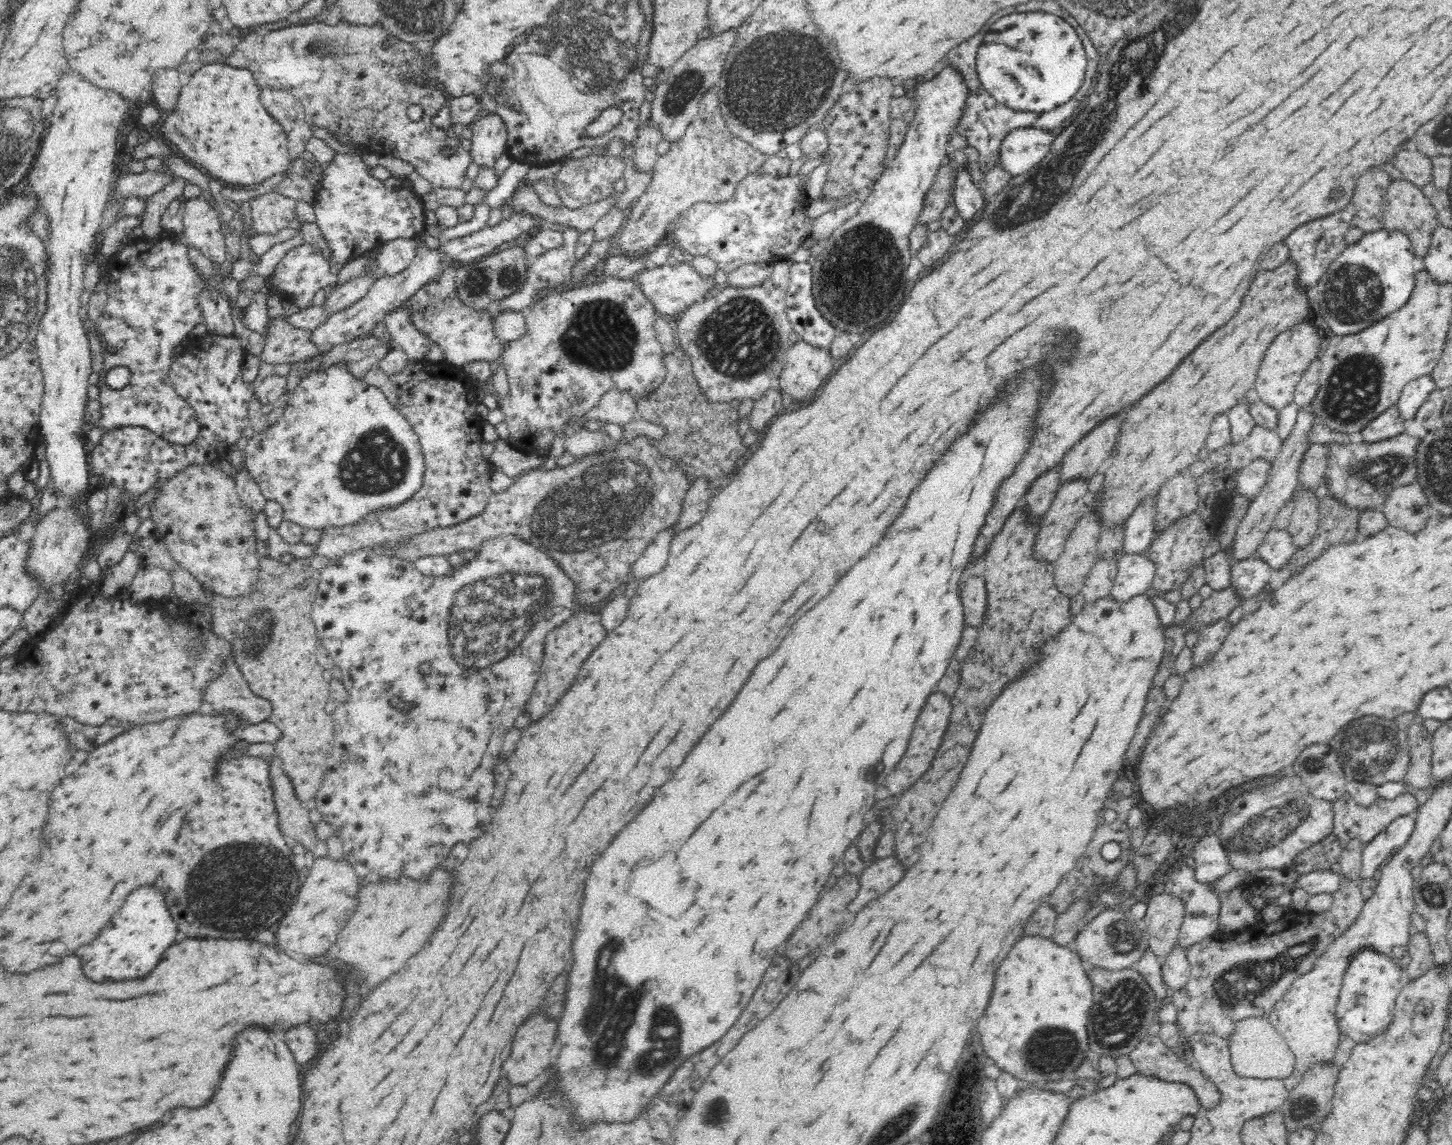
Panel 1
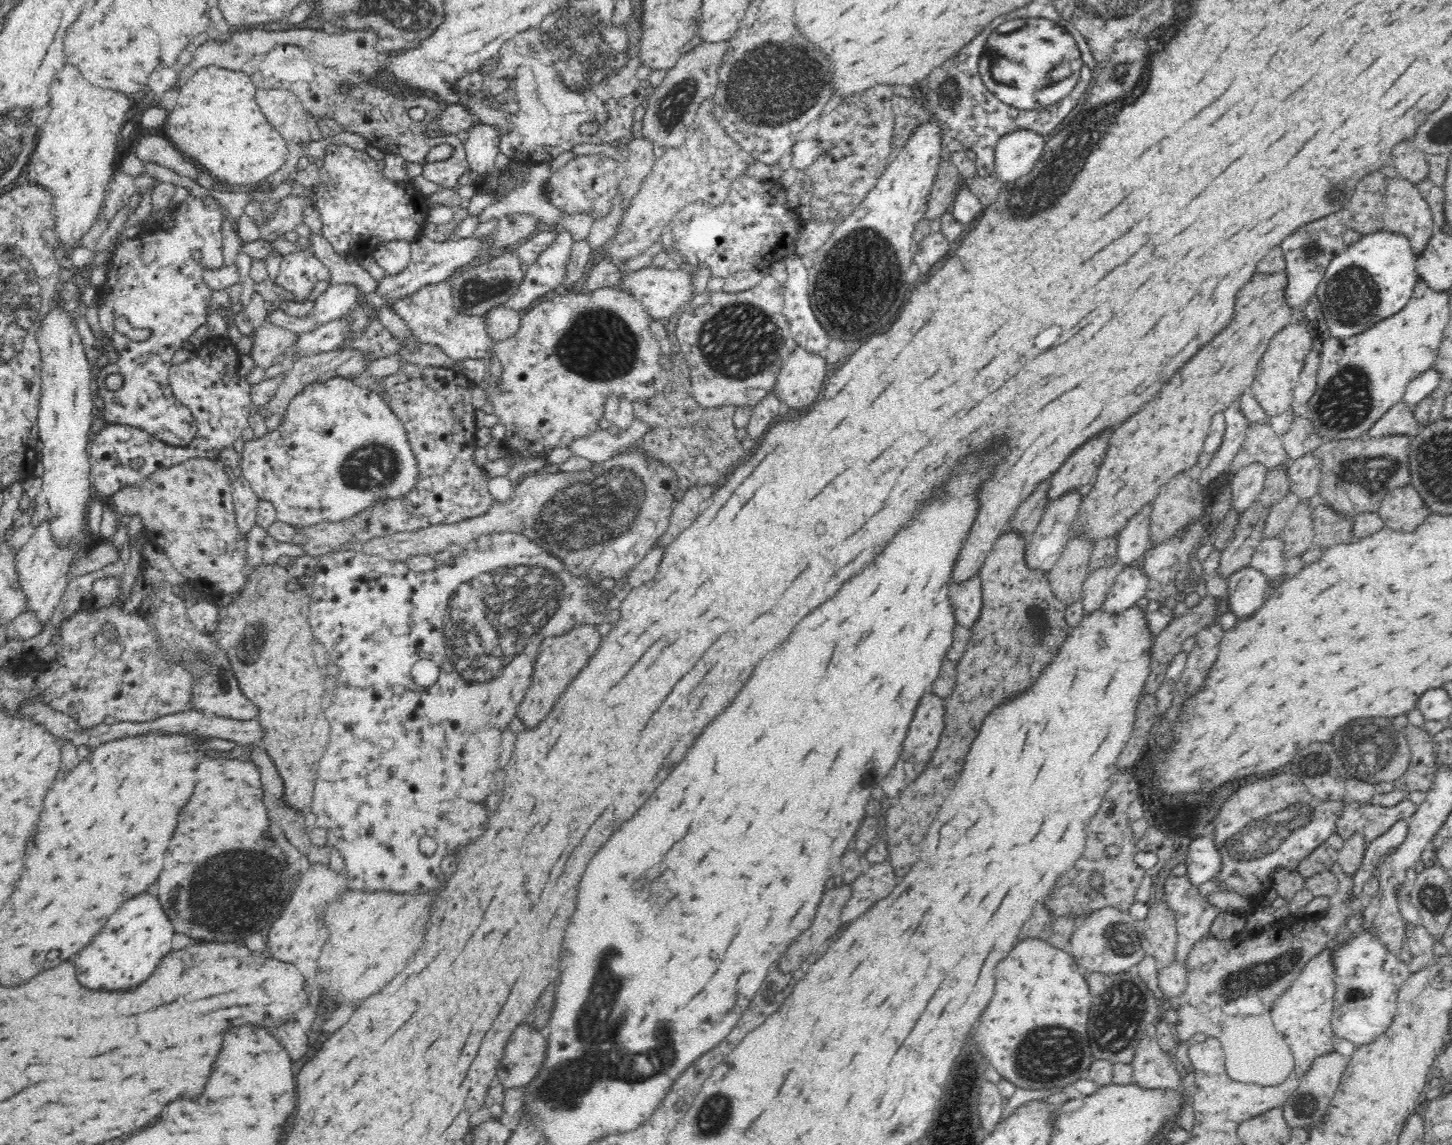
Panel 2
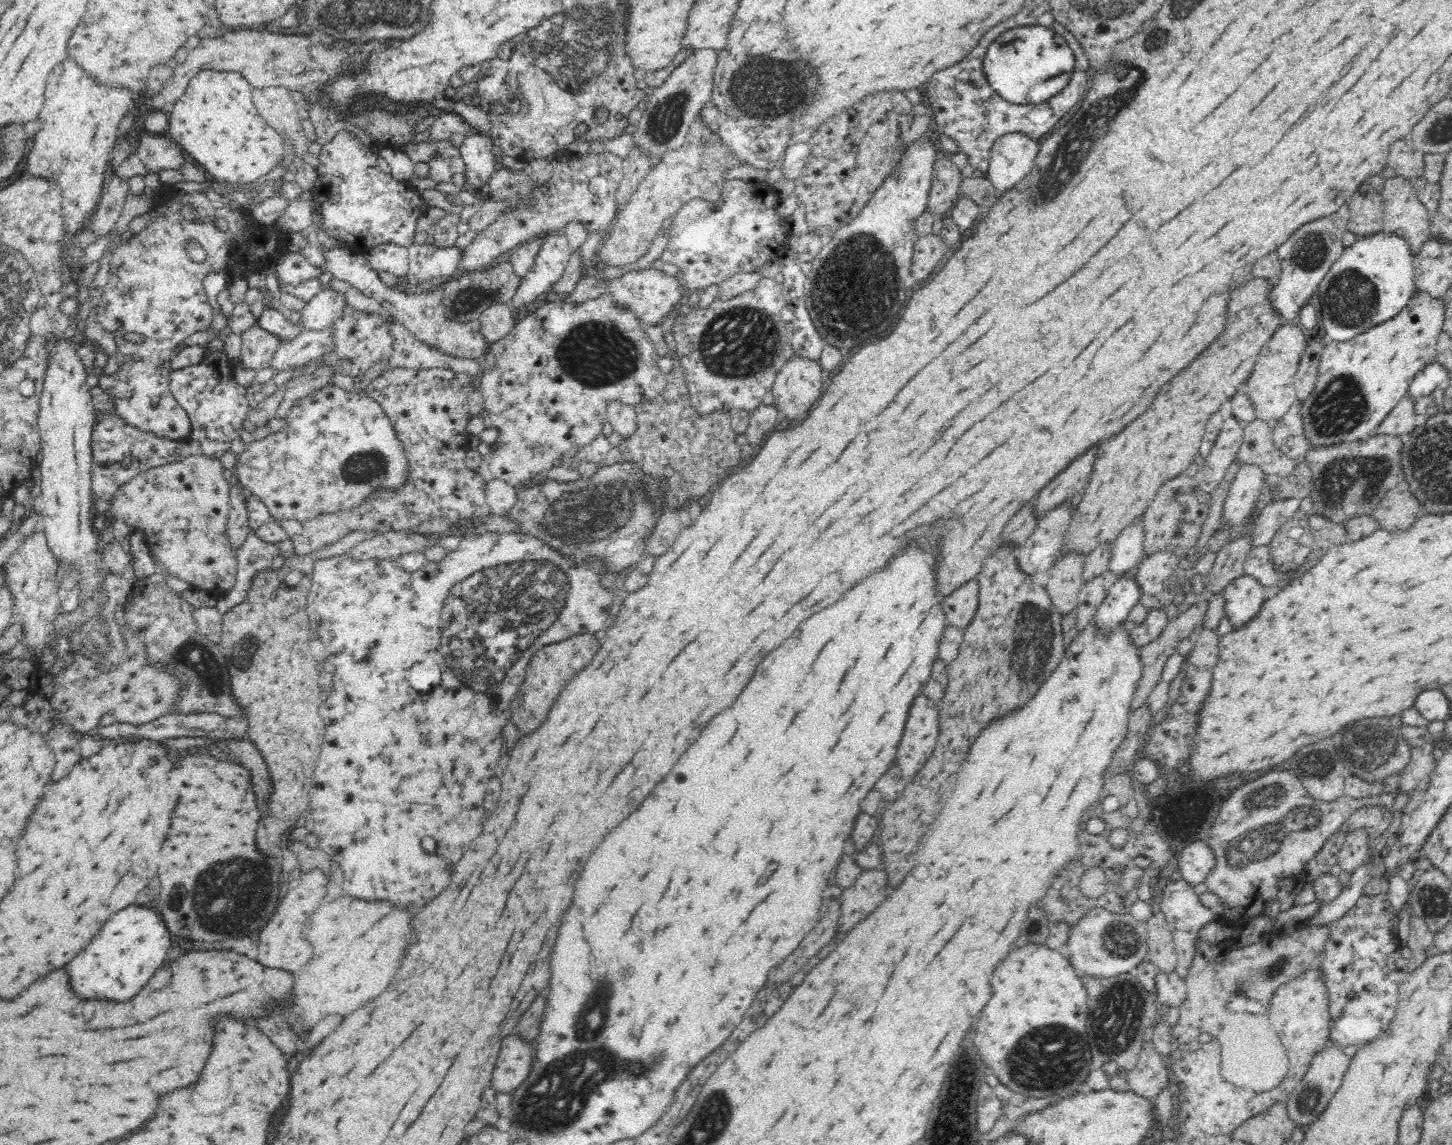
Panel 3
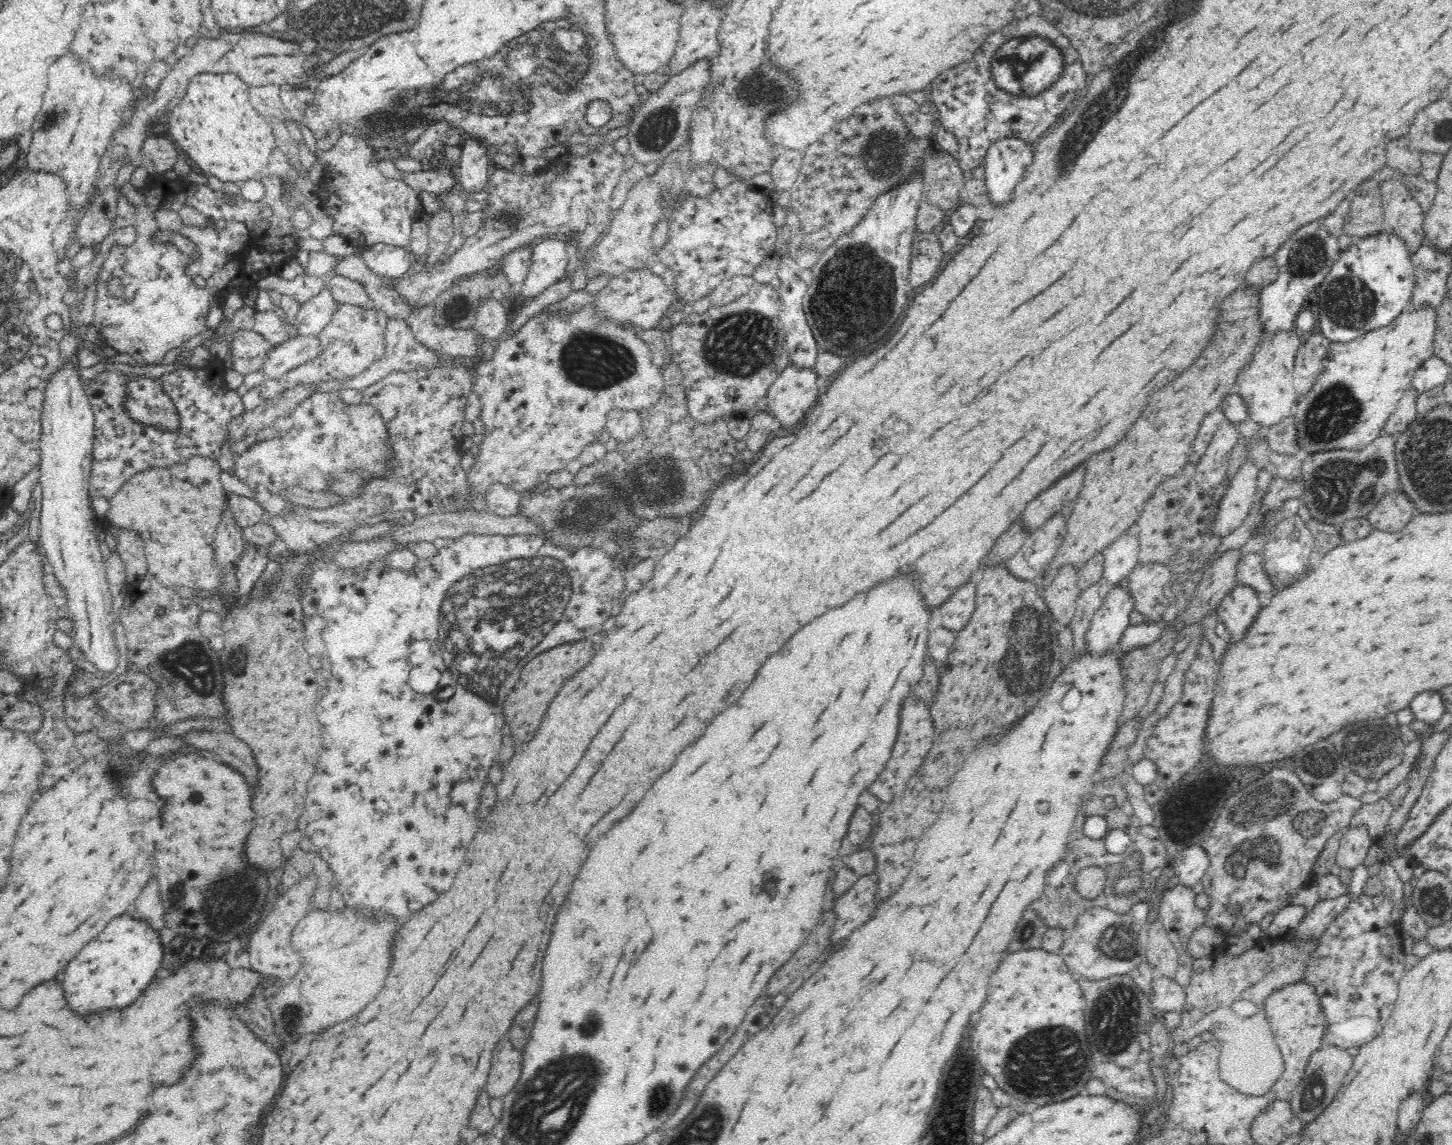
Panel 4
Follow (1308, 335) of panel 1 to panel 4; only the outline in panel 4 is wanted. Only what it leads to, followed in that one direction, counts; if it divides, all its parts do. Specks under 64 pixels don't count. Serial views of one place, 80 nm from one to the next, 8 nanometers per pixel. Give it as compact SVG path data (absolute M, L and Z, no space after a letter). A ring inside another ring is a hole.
M1291 331L1278 332L1268 340L1262 340L1258 352L1254 354L1250 366L1240 372L1236 378L1236 394L1246 403L1248 423L1257 424L1260 428L1276 426L1293 414L1293 407L1300 395L1293 386L1294 360L1302 344L1302 338Z

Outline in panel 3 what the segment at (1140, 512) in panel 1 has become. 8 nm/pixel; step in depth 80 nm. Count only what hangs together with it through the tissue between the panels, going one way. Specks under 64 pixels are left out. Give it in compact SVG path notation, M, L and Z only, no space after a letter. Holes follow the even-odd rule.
M1140 517L1122 531L1112 546L1112 552L1110 552L1112 558L1106 572L1112 581L1134 571L1144 558L1143 542L1144 527Z

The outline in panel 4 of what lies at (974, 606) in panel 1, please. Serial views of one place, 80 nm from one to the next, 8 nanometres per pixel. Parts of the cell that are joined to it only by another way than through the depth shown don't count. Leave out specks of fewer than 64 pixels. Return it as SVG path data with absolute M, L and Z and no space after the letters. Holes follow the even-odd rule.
M968 582L966 586L958 588L956 594L952 594L952 598L948 598L946 604L938 608L942 626L948 630L962 630L974 612L974 604L976 604L976 586Z

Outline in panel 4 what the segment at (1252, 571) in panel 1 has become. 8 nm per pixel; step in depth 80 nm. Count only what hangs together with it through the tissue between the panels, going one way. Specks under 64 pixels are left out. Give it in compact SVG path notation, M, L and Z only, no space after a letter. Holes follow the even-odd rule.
M1234 587L1216 608L1218 620L1225 624L1226 640L1232 645L1242 640L1258 616L1260 605L1258 595L1252 587Z

